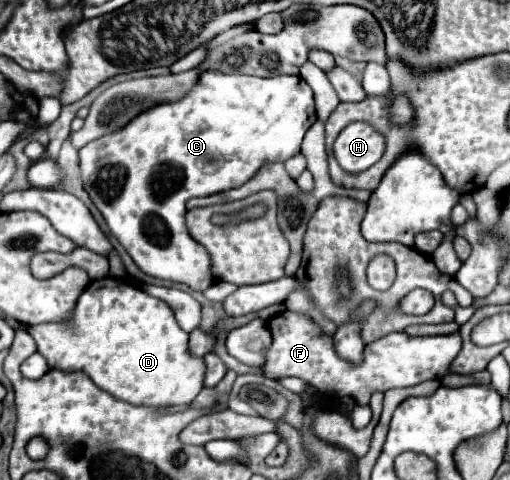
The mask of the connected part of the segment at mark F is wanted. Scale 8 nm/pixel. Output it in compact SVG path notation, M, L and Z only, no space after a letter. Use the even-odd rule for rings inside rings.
M282 312L266 322L274 342L266 356L266 366L262 368L264 376L276 380L282 376L296 376L304 382L318 388L318 392L330 392L340 396L354 396L358 404L368 404L370 394L386 392L390 388L414 386L424 380L440 380L450 370L450 362L462 350L460 332L444 336L408 336L404 332L394 332L384 336L364 348L364 362L354 366L346 360L340 360L334 352L332 338L322 334L320 328L306 316L294 312Z

